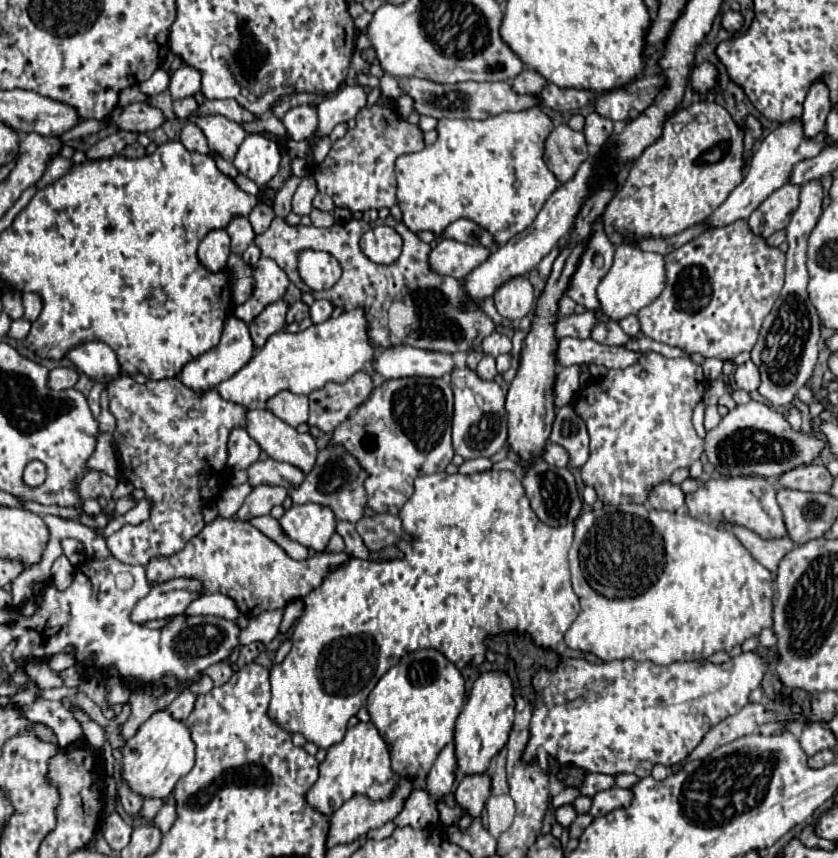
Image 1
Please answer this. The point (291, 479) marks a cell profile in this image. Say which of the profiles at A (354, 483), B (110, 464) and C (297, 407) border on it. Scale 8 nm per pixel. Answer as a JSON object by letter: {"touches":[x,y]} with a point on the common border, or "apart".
{"A":{"touches":[299,484]},"B":"apart","C":"apart"}

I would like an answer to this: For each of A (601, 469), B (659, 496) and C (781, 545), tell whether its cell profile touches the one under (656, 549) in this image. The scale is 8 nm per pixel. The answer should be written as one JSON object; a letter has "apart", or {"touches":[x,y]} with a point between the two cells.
{"A":{"touches":[625,503]},"B":{"touches":[663,510]},"C":{"touches":[747,549]}}

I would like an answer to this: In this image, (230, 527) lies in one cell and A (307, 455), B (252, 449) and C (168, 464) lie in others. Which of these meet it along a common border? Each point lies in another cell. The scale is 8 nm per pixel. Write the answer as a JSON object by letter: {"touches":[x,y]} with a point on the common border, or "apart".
{"A":"apart","B":"apart","C":{"touches":[178,550]}}

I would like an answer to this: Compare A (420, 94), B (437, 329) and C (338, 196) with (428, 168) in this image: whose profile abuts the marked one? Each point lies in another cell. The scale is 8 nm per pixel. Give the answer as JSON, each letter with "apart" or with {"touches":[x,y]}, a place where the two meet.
{"A":{"touches":[488,116]},"B":{"touches":[409,229]},"C":{"touches":[394,168]}}

